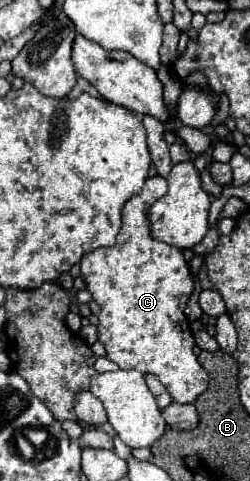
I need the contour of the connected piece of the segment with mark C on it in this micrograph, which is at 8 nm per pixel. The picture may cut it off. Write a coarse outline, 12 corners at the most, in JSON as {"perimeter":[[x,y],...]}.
{"perimeter":[[150,177],[116,245],[82,257],[98,341],[194,403],[208,373],[184,307],[192,273],[152,237]]}

